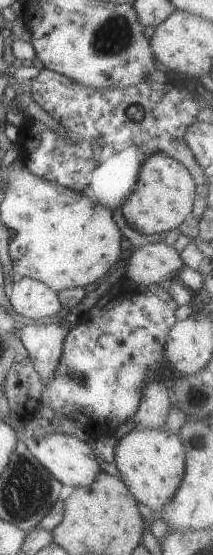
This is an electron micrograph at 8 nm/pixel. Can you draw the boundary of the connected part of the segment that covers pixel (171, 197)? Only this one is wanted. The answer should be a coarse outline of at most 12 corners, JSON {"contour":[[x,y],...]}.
{"contour":[[150,155],[121,205],[140,234],[167,233],[190,215],[196,182]]}

